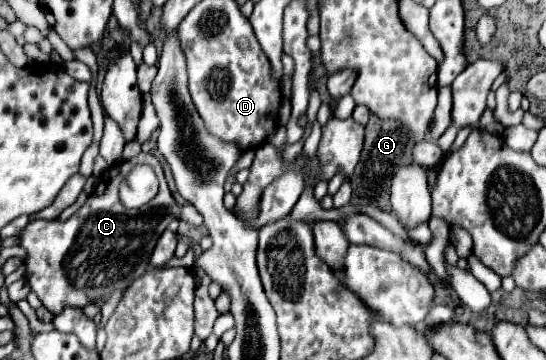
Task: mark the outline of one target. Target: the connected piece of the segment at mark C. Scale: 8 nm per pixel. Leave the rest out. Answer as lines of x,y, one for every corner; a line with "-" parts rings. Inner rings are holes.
140,153
130,162
123,161
118,167
110,167
88,201
70,219
36,219
26,225
18,243
18,247
26,249
26,281
52,315
62,313
66,307
84,307
86,303
102,305
114,291
128,287
134,279
146,273
158,237
164,233
168,223
178,217
186,217
194,227
202,225
202,215
194,205
180,207
174,201
158,159
150,153
-
136,163
150,165
160,179
158,195
146,205
146,223
144,209
128,211
118,199
118,187

